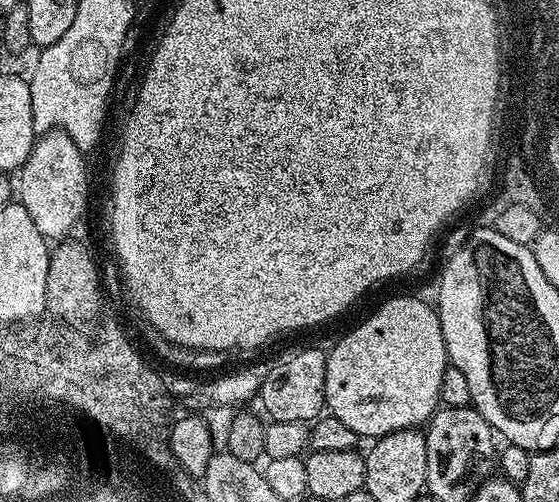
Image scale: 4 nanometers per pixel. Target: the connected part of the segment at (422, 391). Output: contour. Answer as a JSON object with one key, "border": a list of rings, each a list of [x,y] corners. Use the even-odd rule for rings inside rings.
{"border":[[[398,293],[398,304],[390,305],[387,301],[380,302],[379,307],[372,310],[374,320],[366,323],[366,327],[362,331],[356,333],[356,337],[351,337],[346,343],[339,342],[337,344],[338,351],[330,351],[328,355],[329,362],[332,364],[332,381],[326,384],[326,405],[325,410],[331,415],[335,415],[340,421],[344,421],[344,425],[348,425],[348,429],[352,429],[359,437],[381,437],[388,433],[396,433],[400,429],[408,429],[409,427],[421,428],[428,420],[433,417],[435,411],[440,406],[438,394],[440,393],[440,381],[444,381],[444,373],[448,366],[446,358],[446,342],[444,341],[444,333],[440,325],[440,317],[430,315],[430,310],[422,313],[421,305],[415,305],[407,293]]]}

